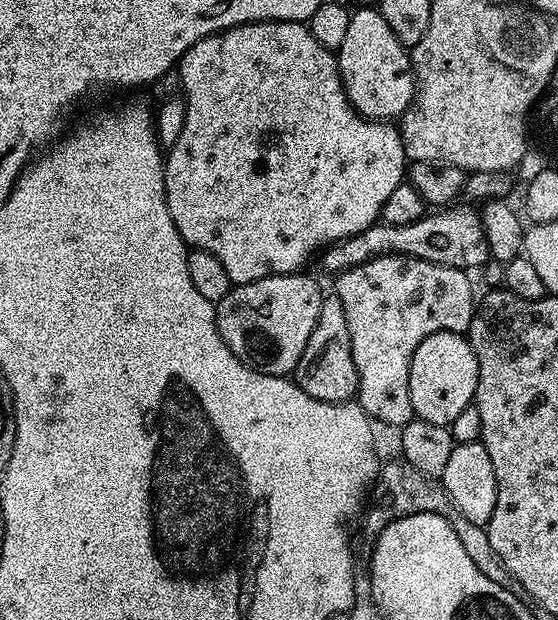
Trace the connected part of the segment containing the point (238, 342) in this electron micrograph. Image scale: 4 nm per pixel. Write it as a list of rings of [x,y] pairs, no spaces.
[[[304,274],[271,275],[233,286],[226,297],[215,304],[222,341],[255,371],[281,377],[295,372],[298,357],[302,357],[302,349],[306,349],[306,341],[310,341],[310,333],[314,333],[322,298],[319,285]]]

